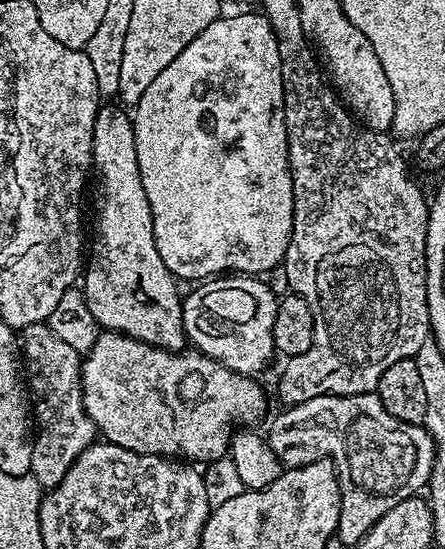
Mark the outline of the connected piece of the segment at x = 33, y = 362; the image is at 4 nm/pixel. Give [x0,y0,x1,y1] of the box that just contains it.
[22,322,97,487]

